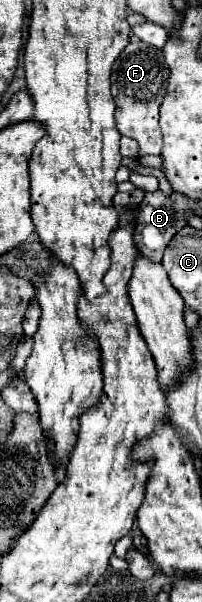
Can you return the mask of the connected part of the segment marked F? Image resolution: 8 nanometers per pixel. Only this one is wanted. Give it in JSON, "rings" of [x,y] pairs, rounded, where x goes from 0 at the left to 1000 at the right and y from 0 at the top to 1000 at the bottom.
{"rings":[[[639,70],[629,83],[559,106],[550,120],[550,156],[569,163],[569,203],[609,226],[668,229],[698,246],[698,259],[797,256],[807,226],[787,213],[787,176],[817,163],[817,146],[837,136],[837,113],[817,110],[807,83],[757,80],[718,70]]]}

